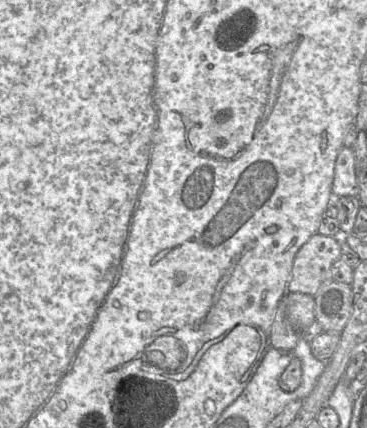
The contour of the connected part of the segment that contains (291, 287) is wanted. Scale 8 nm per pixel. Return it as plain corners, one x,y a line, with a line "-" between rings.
318,233
311,236
294,257
287,291
315,296
319,287
332,279
332,265
344,249
342,238

